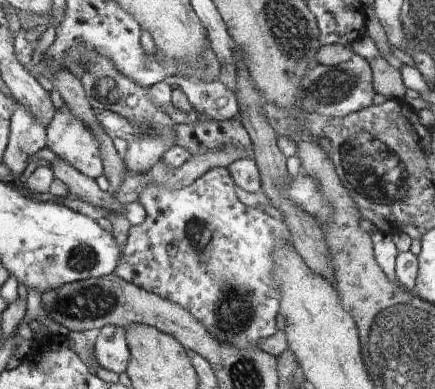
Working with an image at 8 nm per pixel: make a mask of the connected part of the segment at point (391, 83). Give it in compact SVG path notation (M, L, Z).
M381 56L367 60L372 71L373 91L396 101L403 99L406 87L403 85L399 70L389 66Z

